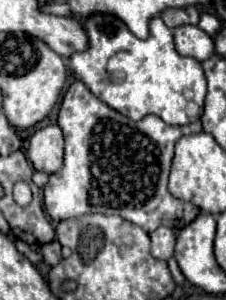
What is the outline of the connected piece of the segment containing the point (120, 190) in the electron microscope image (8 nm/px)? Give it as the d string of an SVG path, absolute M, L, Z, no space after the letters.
M76 80L64 94L58 126L64 134L64 166L60 172L52 174L48 178L48 184L44 186L44 208L54 222L86 214L118 214L124 220L138 224L150 234L158 226L180 230L198 216L198 208L192 202L174 198L168 192L168 174L174 158L174 144L186 134L202 132L200 120L194 120L188 126L170 126L158 116L144 116L142 120L134 122L100 102L82 82Z

